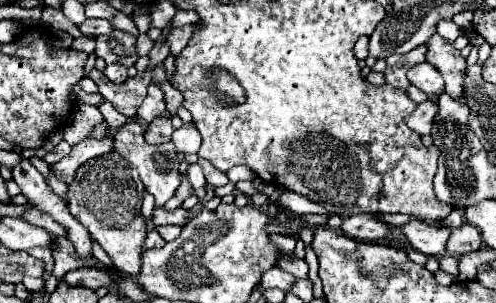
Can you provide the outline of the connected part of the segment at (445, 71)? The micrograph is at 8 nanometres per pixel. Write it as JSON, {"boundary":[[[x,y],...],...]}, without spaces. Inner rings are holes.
{"boundary":[[[434,34],[428,42],[428,56],[426,60],[436,66],[436,70],[442,74],[444,78],[444,86],[446,86],[446,94],[450,94],[454,100],[462,100],[464,98],[464,72],[466,72],[466,60],[460,56],[460,52],[452,46],[446,44],[438,34]]]}

